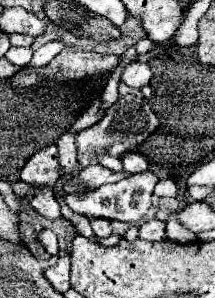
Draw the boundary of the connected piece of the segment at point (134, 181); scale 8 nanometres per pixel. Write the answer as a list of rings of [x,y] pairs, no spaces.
[[[141,172],[141,174],[133,174],[127,176],[115,184],[105,184],[97,190],[89,190],[85,194],[67,194],[65,202],[69,204],[69,208],[77,214],[83,216],[95,216],[95,218],[107,218],[107,220],[123,220],[123,222],[137,222],[141,220],[149,206],[151,206],[151,196],[153,196],[153,188],[157,184],[157,176],[153,172]]]

